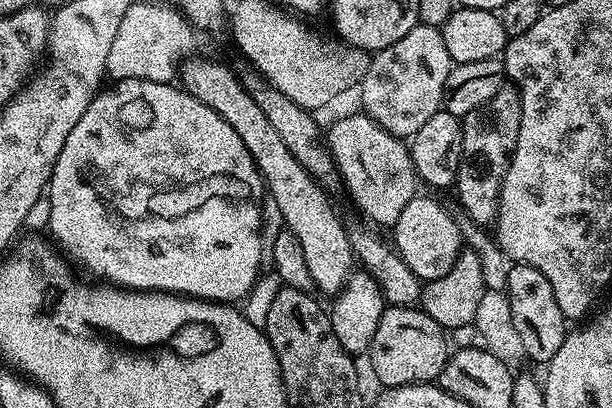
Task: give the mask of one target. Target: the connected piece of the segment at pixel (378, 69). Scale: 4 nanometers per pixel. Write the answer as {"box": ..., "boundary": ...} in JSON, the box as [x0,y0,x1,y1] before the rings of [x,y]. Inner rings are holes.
{"box":[359,22,453,138],"boundary":[[[418,22],[399,42],[372,53],[369,69],[359,81],[364,115],[379,122],[392,136],[412,138],[431,114],[442,111],[443,86],[453,66],[447,46],[443,46],[441,29]]]}

